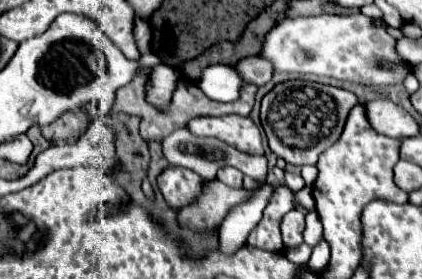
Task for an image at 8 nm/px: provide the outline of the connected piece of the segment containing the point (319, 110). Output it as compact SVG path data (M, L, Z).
M286 81L276 85L270 93L264 95L260 121L266 131L268 145L278 157L292 165L316 163L318 157L338 141L348 111L356 103L358 103L356 95L346 89L310 81Z

